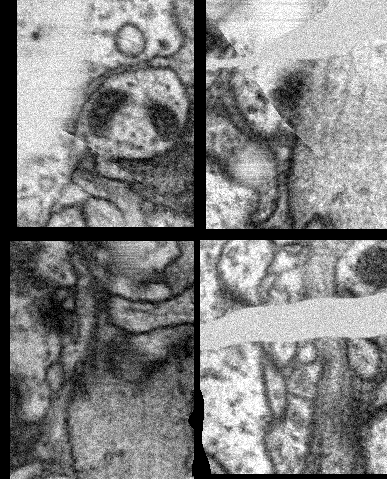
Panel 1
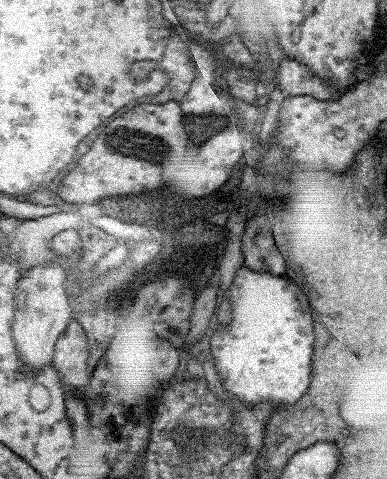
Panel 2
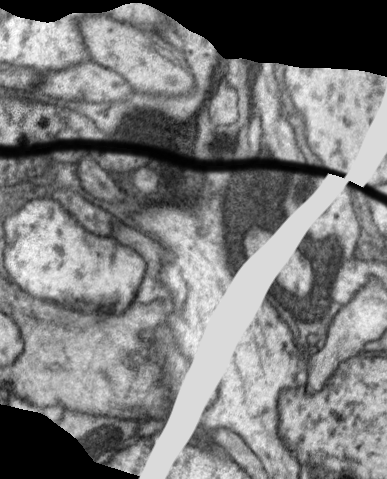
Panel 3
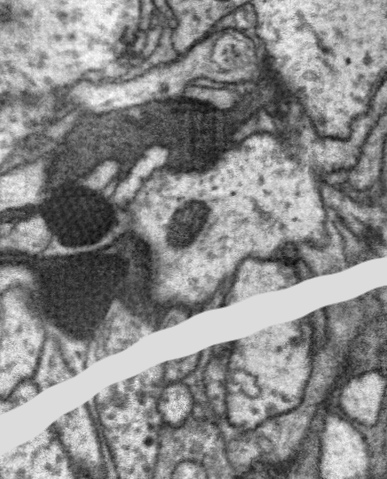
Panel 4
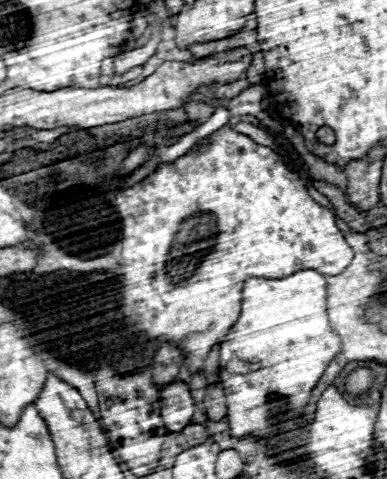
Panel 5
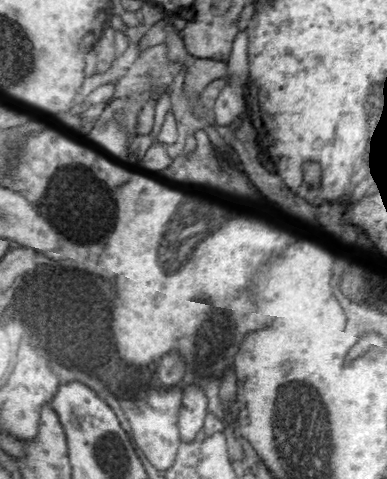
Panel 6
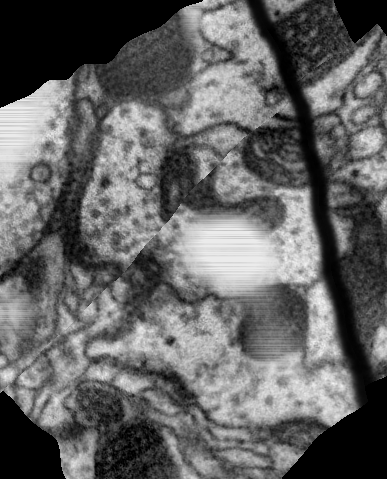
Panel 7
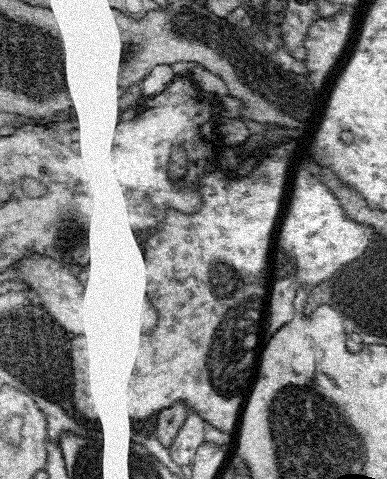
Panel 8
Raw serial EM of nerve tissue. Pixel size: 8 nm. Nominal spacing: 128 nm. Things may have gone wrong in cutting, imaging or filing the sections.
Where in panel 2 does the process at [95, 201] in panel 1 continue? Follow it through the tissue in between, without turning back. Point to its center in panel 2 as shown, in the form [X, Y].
[67, 242]

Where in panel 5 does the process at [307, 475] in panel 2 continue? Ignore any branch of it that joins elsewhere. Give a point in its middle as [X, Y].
[283, 330]

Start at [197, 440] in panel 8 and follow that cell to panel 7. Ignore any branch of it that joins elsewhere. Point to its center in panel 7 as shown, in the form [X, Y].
[373, 175]

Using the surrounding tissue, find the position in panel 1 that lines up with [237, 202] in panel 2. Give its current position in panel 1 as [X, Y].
[30, 402]

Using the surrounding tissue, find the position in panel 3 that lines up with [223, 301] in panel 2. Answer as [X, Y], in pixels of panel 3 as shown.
[129, 222]

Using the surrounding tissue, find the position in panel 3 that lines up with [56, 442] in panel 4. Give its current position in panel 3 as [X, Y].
[30, 53]

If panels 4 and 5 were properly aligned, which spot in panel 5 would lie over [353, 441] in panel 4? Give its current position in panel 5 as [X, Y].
[349, 431]

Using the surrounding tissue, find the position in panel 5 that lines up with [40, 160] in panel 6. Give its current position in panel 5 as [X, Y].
[43, 183]

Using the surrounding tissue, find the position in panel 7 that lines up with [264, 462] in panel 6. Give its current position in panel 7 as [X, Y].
[353, 66]

